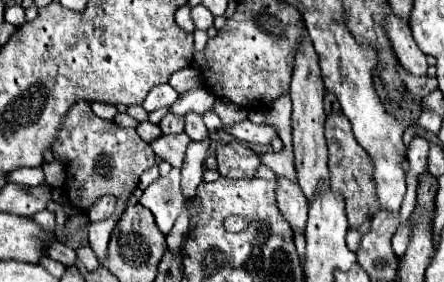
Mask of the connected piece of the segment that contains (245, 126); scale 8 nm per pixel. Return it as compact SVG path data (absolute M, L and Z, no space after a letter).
M242 121L236 123L234 127L224 127L230 135L234 135L240 141L248 141L248 143L260 143L260 145L270 145L274 137L278 137L276 127L270 125L256 125L252 121Z

